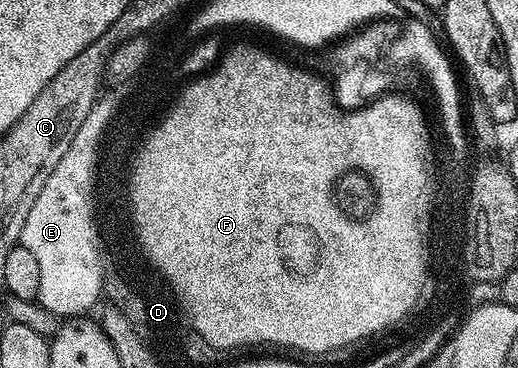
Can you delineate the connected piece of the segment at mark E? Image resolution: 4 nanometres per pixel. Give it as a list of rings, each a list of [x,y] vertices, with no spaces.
[[[94,104],[91,112],[79,124],[67,152],[55,164],[55,172],[35,196],[31,212],[23,224],[20,246],[35,255],[39,263],[39,292],[37,302],[54,316],[81,316],[92,311],[100,299],[102,276],[93,262],[93,222],[89,222],[89,206],[94,200],[94,183],[97,173],[98,149],[106,137],[111,114]]]

